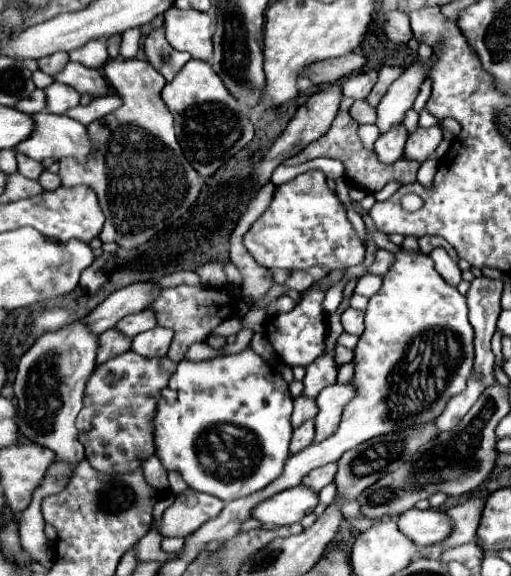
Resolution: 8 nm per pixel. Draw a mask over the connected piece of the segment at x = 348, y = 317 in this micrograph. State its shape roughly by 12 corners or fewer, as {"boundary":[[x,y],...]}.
{"boundary":[[349,307],[341,315],[347,333],[363,333],[365,311]]}

